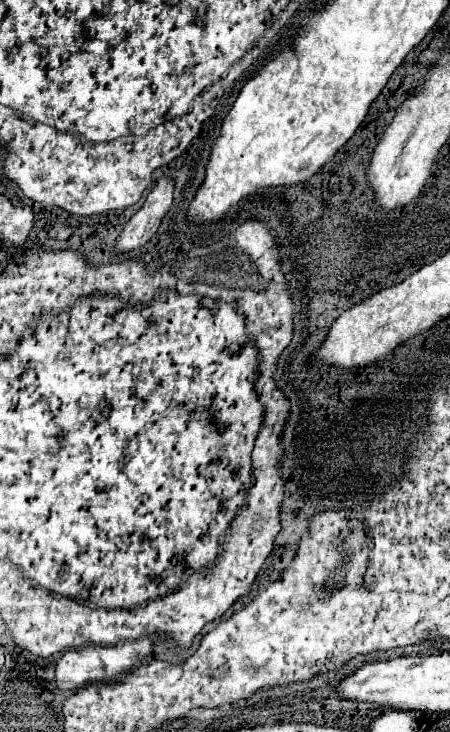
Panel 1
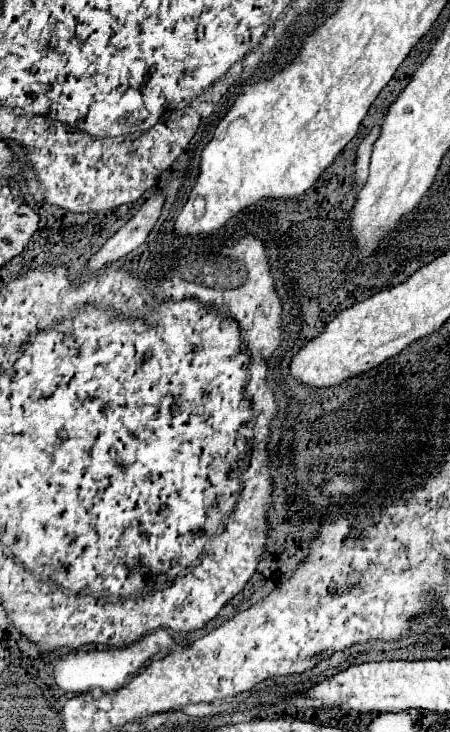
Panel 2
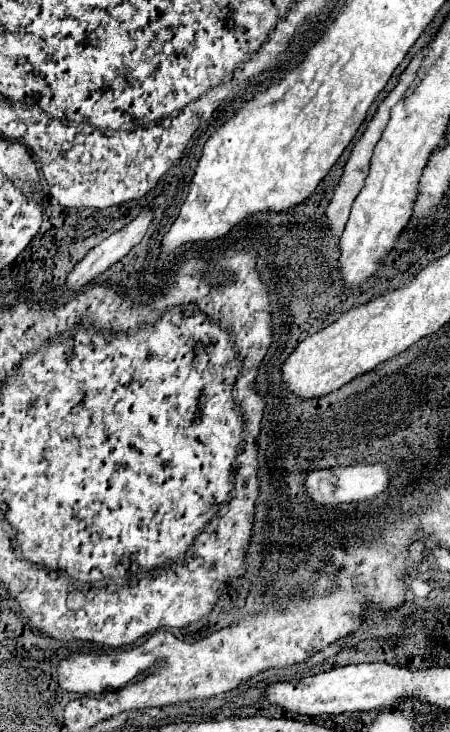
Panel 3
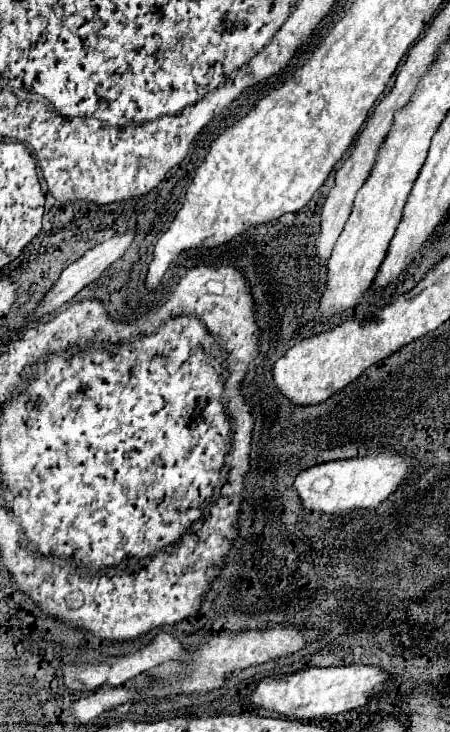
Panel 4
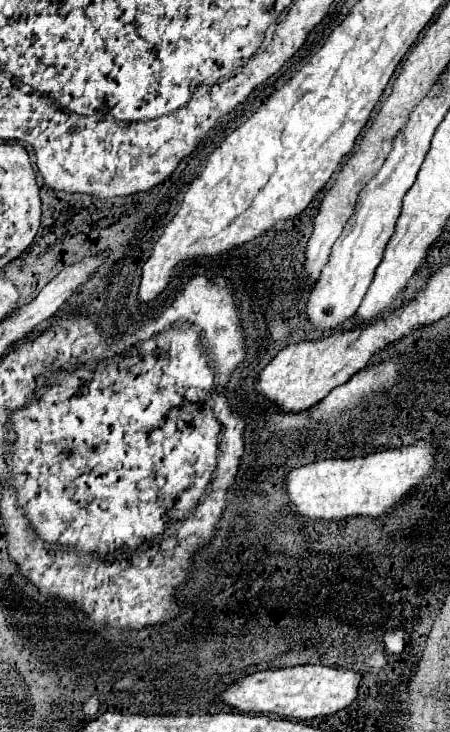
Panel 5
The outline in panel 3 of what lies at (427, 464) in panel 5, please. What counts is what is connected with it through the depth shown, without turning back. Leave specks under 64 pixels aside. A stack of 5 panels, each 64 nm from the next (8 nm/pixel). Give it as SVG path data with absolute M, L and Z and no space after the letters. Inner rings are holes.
M352 464L334 470L318 470L310 472L306 478L306 490L314 502L320 504L342 504L342 502L356 502L356 500L370 500L376 494L384 492L390 482L390 472L384 464Z

